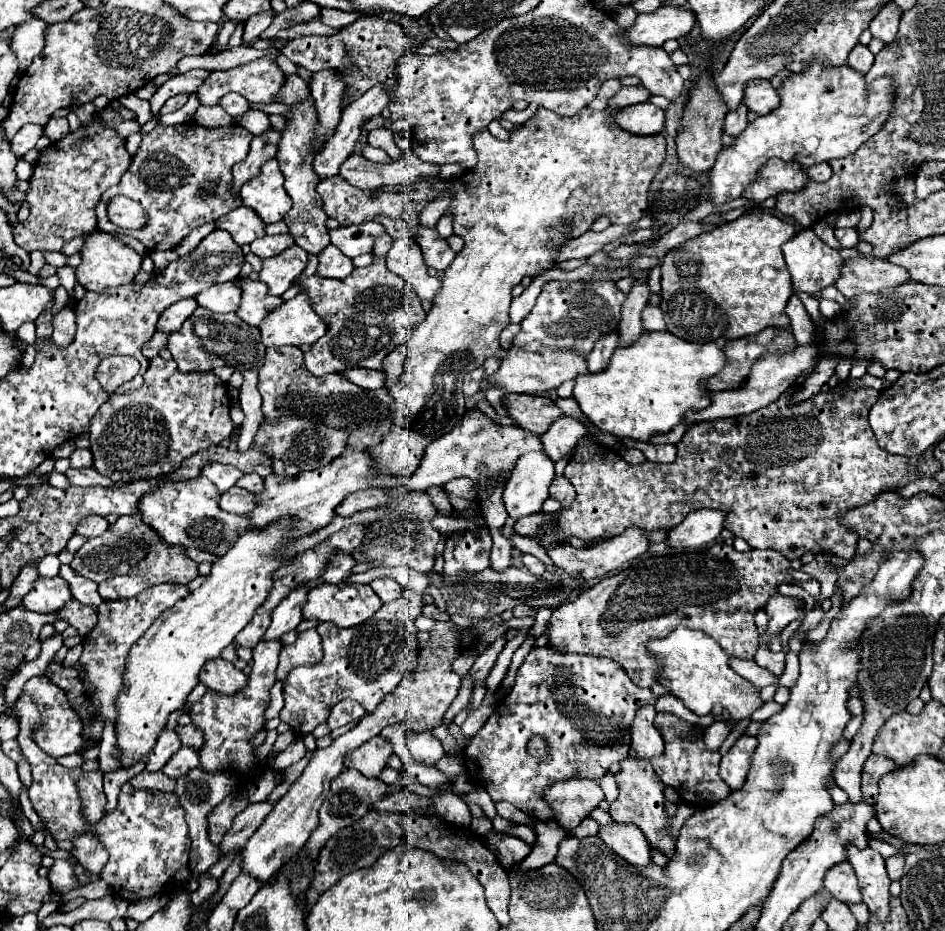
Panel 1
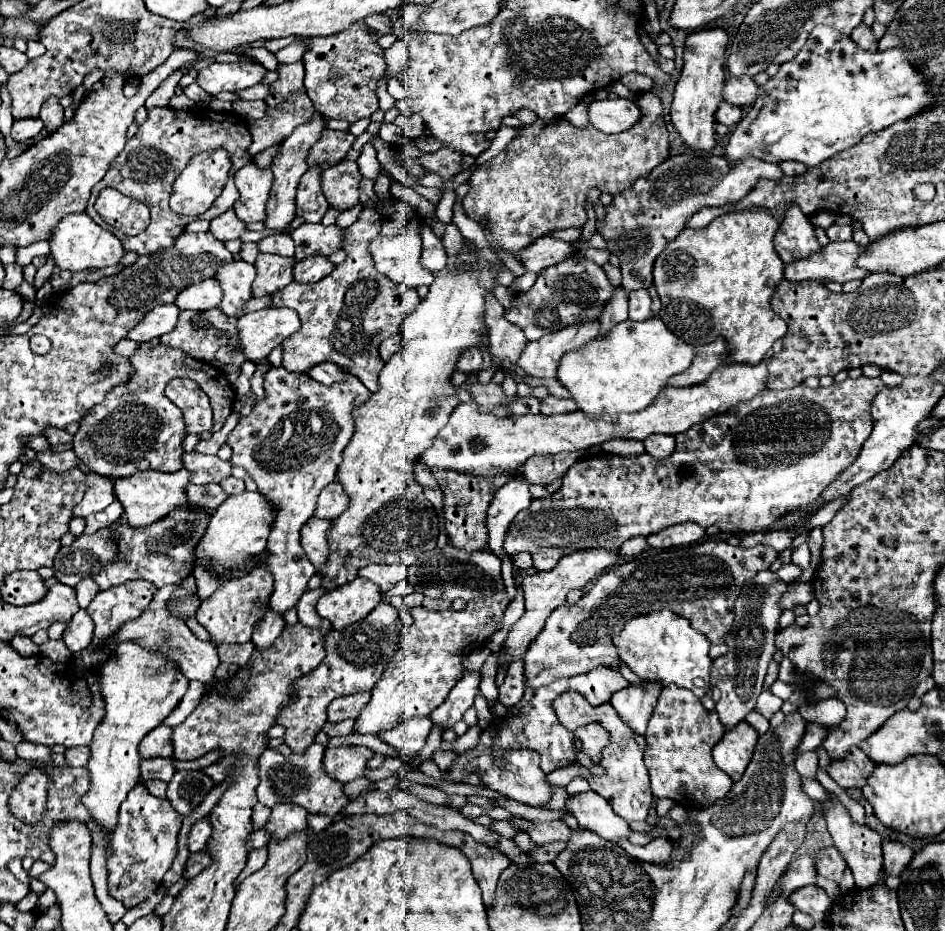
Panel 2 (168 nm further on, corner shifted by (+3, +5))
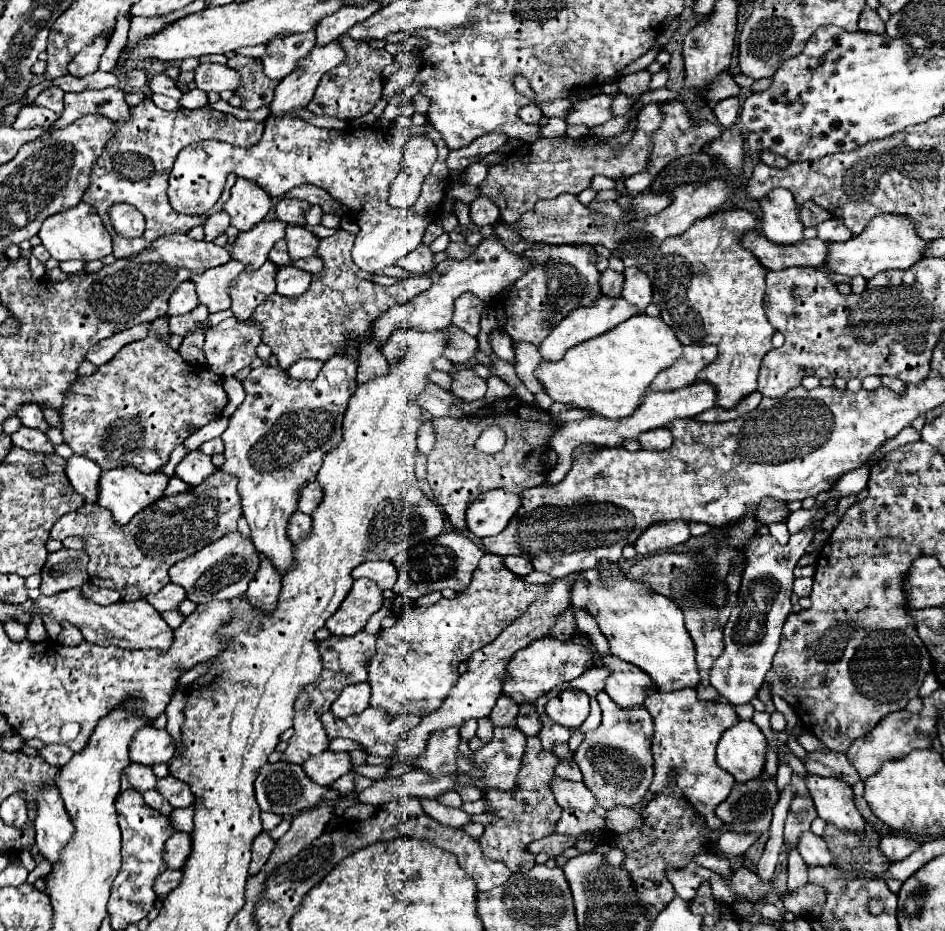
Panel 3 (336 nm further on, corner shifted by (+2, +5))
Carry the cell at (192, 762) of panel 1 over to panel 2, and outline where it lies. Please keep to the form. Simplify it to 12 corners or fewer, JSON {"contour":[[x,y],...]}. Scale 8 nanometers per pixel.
{"contour":[[175,757],[141,761],[141,781],[175,775]]}

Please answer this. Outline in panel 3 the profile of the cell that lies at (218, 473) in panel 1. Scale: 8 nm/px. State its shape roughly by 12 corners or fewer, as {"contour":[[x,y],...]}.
{"contour":[[190,451],[176,475],[196,487],[214,473],[210,457]]}

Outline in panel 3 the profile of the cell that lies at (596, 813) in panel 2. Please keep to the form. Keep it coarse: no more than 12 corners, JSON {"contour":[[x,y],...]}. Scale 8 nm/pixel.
{"contour":[[554,777],[552,793],[562,809],[590,813],[596,797],[584,783]]}

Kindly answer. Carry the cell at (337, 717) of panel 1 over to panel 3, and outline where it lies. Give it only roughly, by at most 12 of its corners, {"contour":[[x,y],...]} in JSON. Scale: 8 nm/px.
{"contour":[[366,681],[348,685],[332,703],[338,717],[362,713],[370,701]]}

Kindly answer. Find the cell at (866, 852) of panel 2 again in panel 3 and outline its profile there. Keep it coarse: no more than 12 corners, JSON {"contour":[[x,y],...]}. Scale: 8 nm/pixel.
{"contour":[[808,775],[818,817],[846,831],[866,823],[850,785]]}

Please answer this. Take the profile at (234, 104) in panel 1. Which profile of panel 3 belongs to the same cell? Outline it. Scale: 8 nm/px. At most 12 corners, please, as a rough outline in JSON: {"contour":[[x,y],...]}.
{"contour":[[158,73],[150,81],[152,93],[164,93],[174,99],[182,91],[170,77]]}

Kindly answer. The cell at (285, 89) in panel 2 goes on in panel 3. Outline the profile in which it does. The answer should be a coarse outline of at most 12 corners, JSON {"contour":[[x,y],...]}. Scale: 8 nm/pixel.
{"contour":[[316,31],[268,41],[264,73],[282,81],[316,45]]}

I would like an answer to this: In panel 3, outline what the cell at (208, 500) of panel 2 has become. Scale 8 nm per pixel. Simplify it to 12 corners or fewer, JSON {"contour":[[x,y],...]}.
{"contour":[[172,477],[168,487],[164,489],[166,495],[184,493],[190,487],[180,481],[180,477]]}

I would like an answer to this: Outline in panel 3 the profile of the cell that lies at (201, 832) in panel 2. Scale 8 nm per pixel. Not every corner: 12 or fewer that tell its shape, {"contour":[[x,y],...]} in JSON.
{"contour":[[174,833],[164,847],[168,869],[180,869],[190,855],[188,833]]}

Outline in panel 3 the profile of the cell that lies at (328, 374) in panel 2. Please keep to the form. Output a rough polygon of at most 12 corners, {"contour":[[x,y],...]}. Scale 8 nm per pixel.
{"contour":[[300,359],[286,369],[292,379],[314,379],[324,363]]}

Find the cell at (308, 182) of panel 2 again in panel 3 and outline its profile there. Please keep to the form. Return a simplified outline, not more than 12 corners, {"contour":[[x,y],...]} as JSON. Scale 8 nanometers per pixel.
{"contour":[[282,199],[276,205],[276,219],[286,225],[304,227],[306,201]]}

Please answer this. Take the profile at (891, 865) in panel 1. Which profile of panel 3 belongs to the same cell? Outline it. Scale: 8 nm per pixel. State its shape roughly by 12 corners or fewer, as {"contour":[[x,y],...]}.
{"contour":[[888,835],[880,851],[892,861],[902,861],[920,843],[910,837]]}

